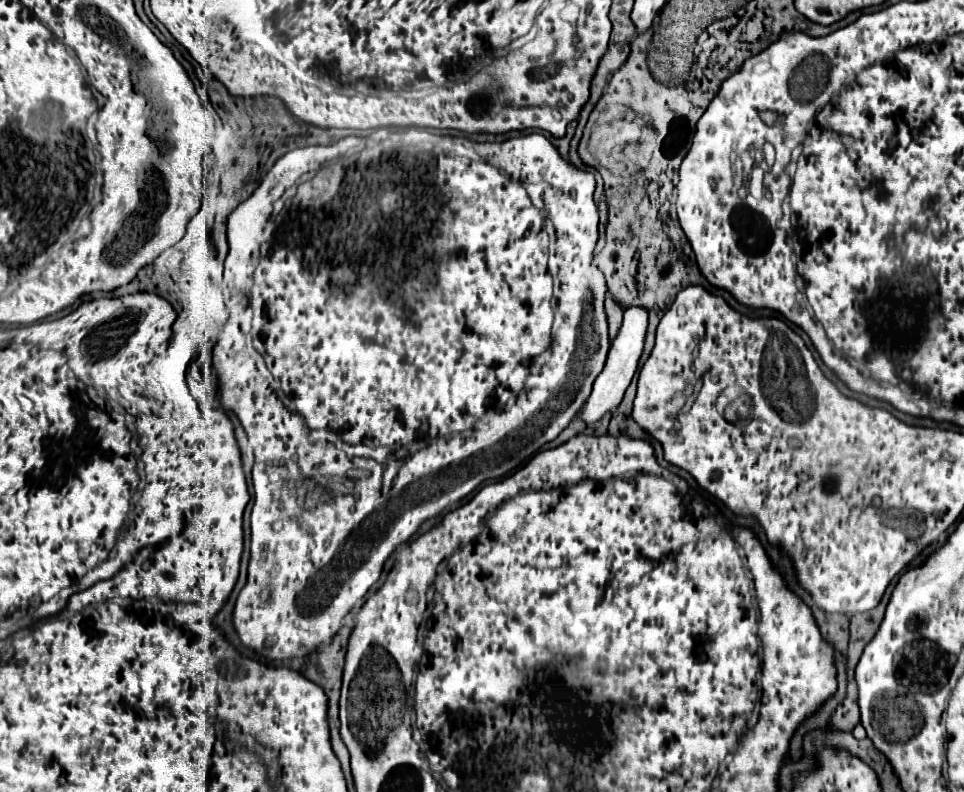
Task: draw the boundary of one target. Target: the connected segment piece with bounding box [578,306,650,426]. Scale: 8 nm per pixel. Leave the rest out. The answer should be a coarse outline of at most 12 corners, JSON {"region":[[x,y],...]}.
{"region":[[624,308],[606,366],[578,418],[616,410],[644,352],[648,308]]}

